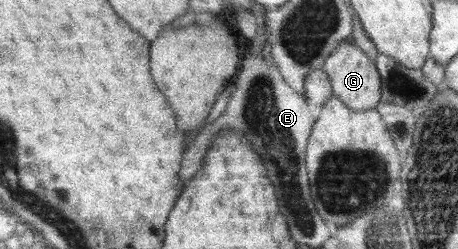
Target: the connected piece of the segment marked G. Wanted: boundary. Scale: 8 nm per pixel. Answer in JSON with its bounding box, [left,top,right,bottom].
[323,42,382,111]

